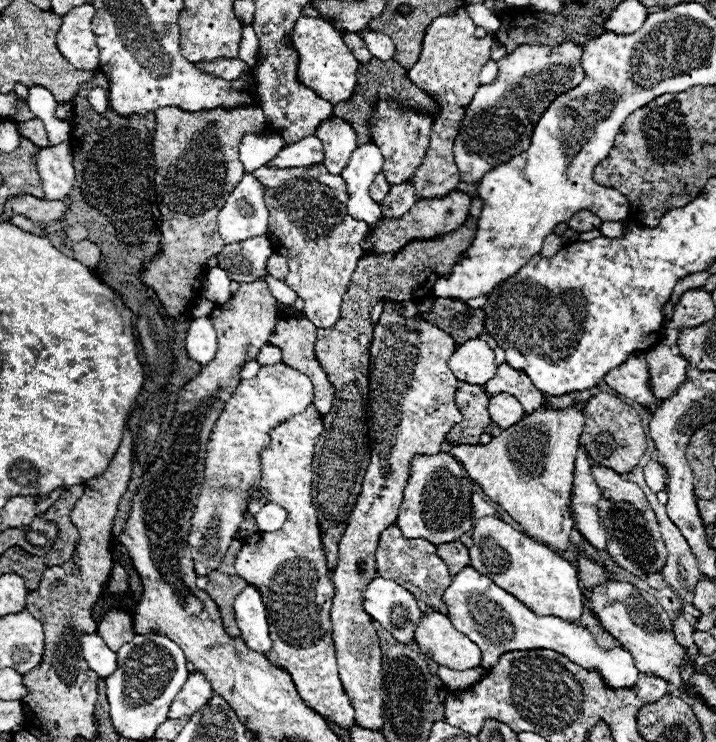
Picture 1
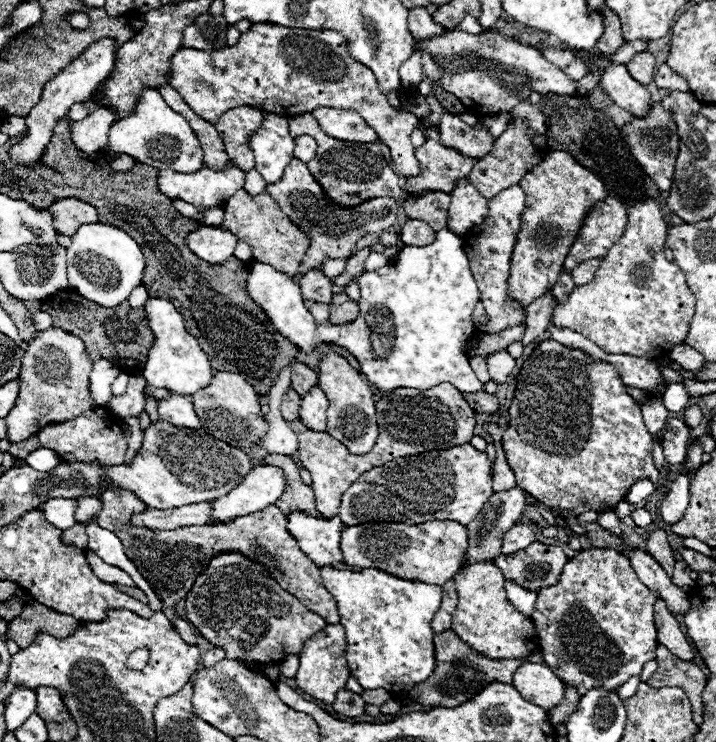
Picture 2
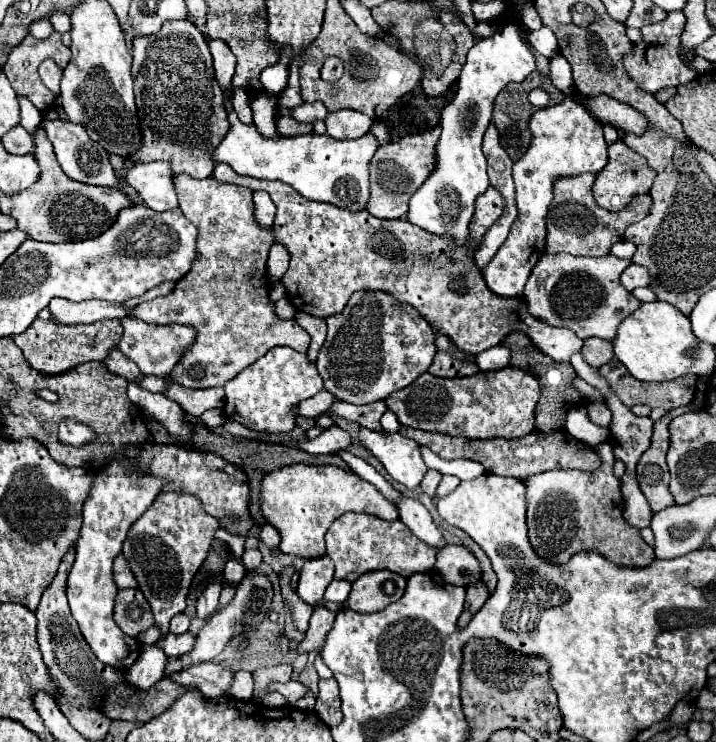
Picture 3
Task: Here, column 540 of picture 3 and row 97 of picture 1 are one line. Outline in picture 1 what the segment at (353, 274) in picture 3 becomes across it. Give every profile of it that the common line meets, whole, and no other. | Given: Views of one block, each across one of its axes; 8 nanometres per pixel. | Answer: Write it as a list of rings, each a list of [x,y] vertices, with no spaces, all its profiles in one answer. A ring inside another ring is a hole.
[[[300,18],[292,32],[292,44],[300,52],[300,64],[298,64],[300,76],[298,78],[306,86],[314,88],[314,92],[318,92],[324,100],[328,100],[334,106],[352,98],[358,86],[358,78],[356,78],[358,60],[344,44],[342,32],[338,32],[336,28],[332,28],[328,22],[320,18]]]

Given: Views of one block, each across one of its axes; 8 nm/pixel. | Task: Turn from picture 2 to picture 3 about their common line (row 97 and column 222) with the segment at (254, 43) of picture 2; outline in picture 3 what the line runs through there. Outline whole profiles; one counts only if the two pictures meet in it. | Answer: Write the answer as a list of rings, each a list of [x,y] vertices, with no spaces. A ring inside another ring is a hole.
[[[180,174],[174,178],[178,204],[182,214],[198,228],[198,258],[194,260],[190,272],[182,276],[174,290],[168,296],[158,296],[150,302],[142,302],[132,308],[132,318],[140,318],[142,322],[156,322],[156,324],[168,324],[168,322],[180,322],[184,326],[196,326],[196,342],[188,346],[188,354],[180,358],[180,362],[174,366],[170,378],[186,388],[212,388],[212,386],[224,386],[230,378],[234,378],[240,370],[256,362],[262,354],[266,354],[274,346],[290,346],[298,352],[308,350],[308,334],[298,326],[298,322],[276,318],[274,302],[270,300],[270,282],[266,276],[266,262],[268,262],[268,250],[274,244],[274,228],[264,228],[256,224],[254,216],[254,202],[252,202],[252,190],[228,184],[228,182],[216,182],[212,176],[194,180],[186,174]]]

